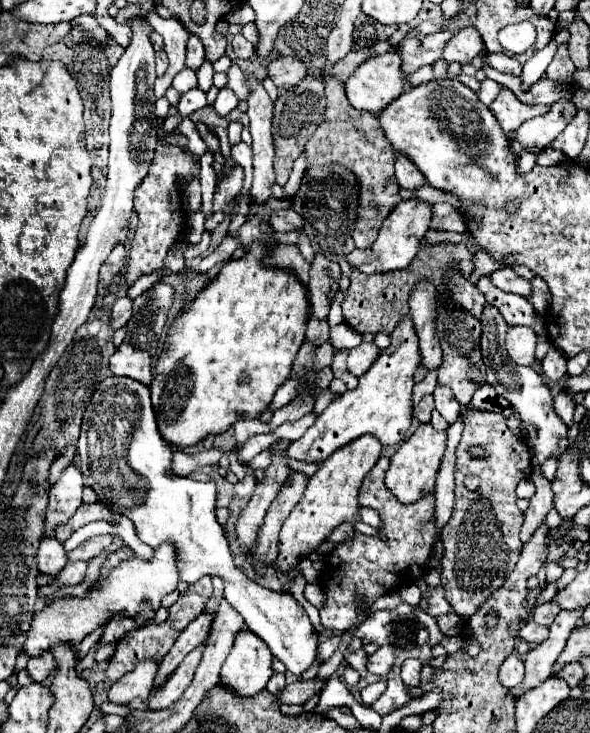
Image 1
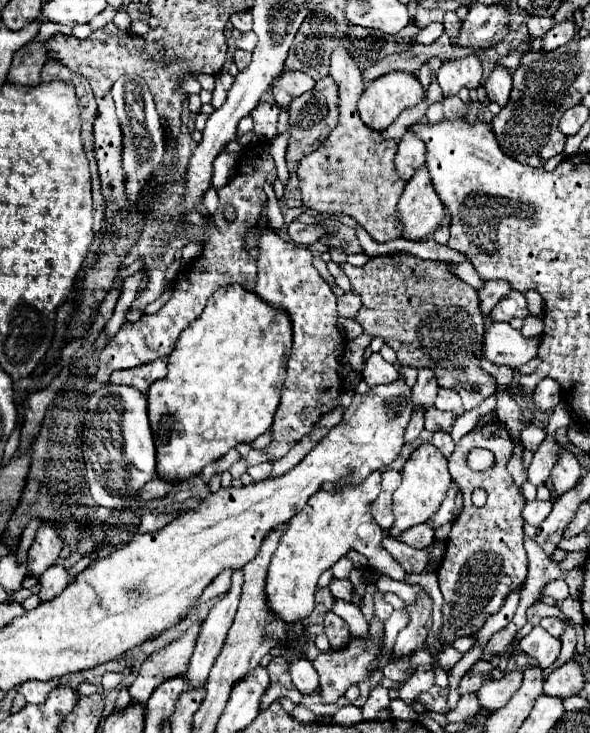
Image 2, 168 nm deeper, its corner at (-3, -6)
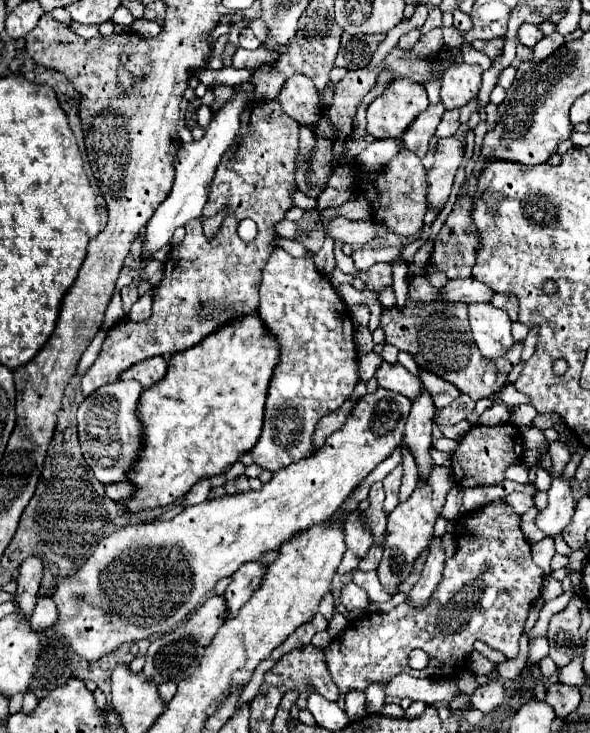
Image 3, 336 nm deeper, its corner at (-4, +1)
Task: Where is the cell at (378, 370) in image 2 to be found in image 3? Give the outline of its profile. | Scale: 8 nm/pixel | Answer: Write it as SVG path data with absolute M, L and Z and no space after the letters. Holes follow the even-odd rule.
M383 362L381 368L375 372L375 378L379 380L379 386L391 392L399 392L407 396L411 402L419 396L421 380L407 372L401 364L387 364Z

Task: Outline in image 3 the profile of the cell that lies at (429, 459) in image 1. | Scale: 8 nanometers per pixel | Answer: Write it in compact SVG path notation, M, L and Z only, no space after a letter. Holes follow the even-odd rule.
M435 466L431 476L427 480L419 480L415 492L405 504L399 504L391 514L387 522L387 538L385 538L385 550L383 558L377 566L377 576L381 580L381 586L385 592L395 594L399 584L405 582L405 578L411 574L415 560L421 556L421 552L431 544L433 538L433 526L435 520L441 514L441 508L445 504L445 496L449 488L455 484L455 478L451 474L451 468L447 466Z

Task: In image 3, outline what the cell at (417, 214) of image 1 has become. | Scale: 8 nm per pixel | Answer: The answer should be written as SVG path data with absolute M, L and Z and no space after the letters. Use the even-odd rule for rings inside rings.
M457 136L441 138L437 144L435 166L427 172L427 182L429 182L427 200L431 202L431 210L425 214L425 230L429 230L437 212L445 206L449 198L455 172L461 166L463 152L465 152L465 144Z

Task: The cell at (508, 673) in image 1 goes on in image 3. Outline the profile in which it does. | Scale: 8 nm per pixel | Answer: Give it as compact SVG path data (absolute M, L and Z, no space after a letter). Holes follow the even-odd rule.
M491 680L489 684L479 686L479 688L475 690L475 694L471 696L473 706L475 706L477 710L485 712L485 714L491 712L491 710L495 710L495 708L503 702L503 698L505 698L505 690L503 690L503 686L501 686L499 680Z

